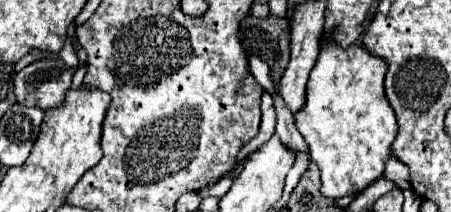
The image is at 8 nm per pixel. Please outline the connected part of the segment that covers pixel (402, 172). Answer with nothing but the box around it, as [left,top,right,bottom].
[386,157,410,189]

